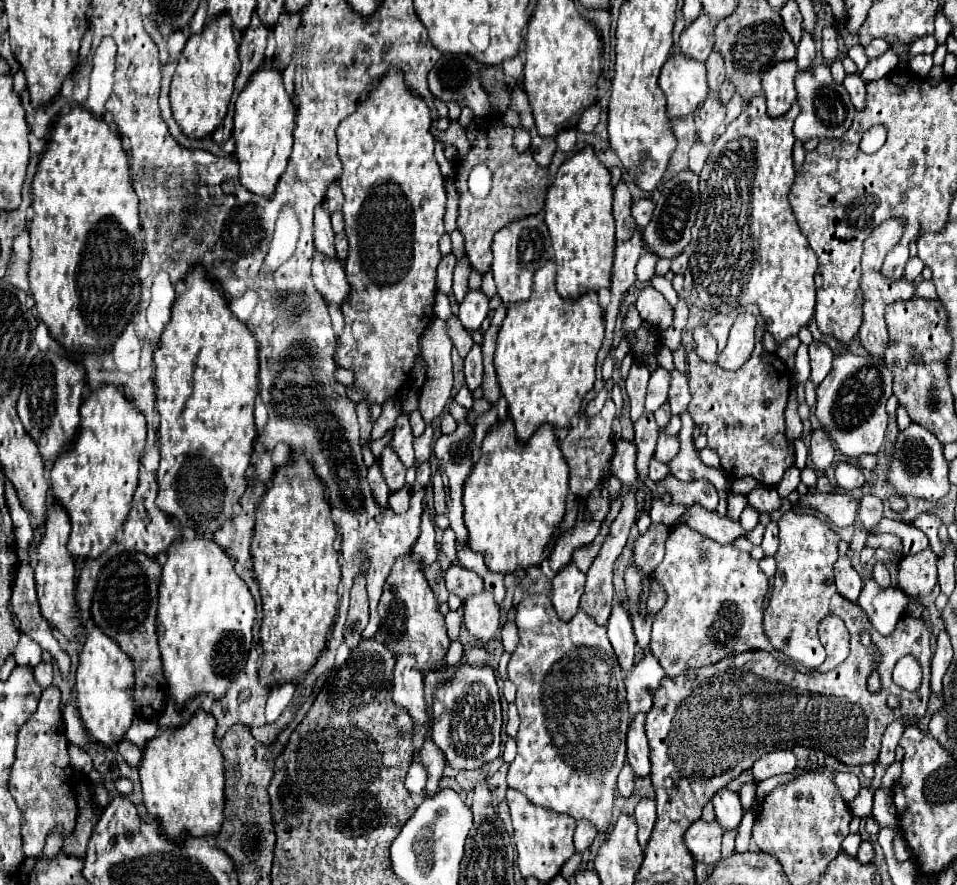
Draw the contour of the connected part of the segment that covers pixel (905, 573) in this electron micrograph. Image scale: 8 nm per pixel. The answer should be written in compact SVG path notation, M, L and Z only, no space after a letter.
M930 547L914 555L906 555L898 563L896 589L904 591L910 597L928 597L936 585L936 563L938 557Z

